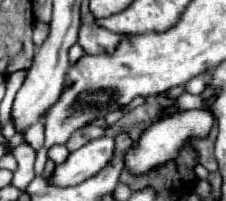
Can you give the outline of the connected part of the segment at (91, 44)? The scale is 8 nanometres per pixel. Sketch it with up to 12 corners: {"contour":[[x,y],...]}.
{"contour":[[83,23],[79,45],[89,55],[111,53],[127,35]]}

